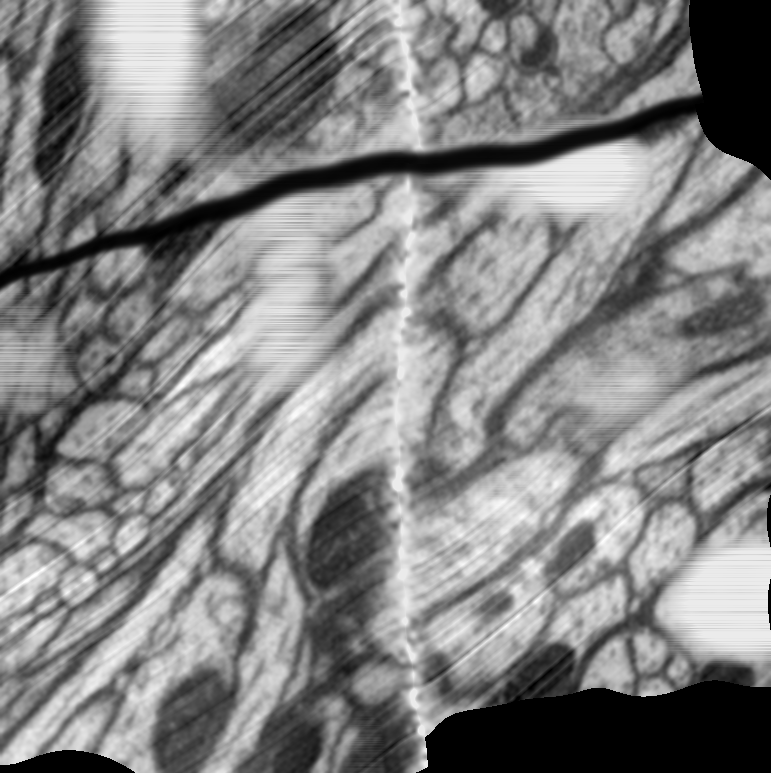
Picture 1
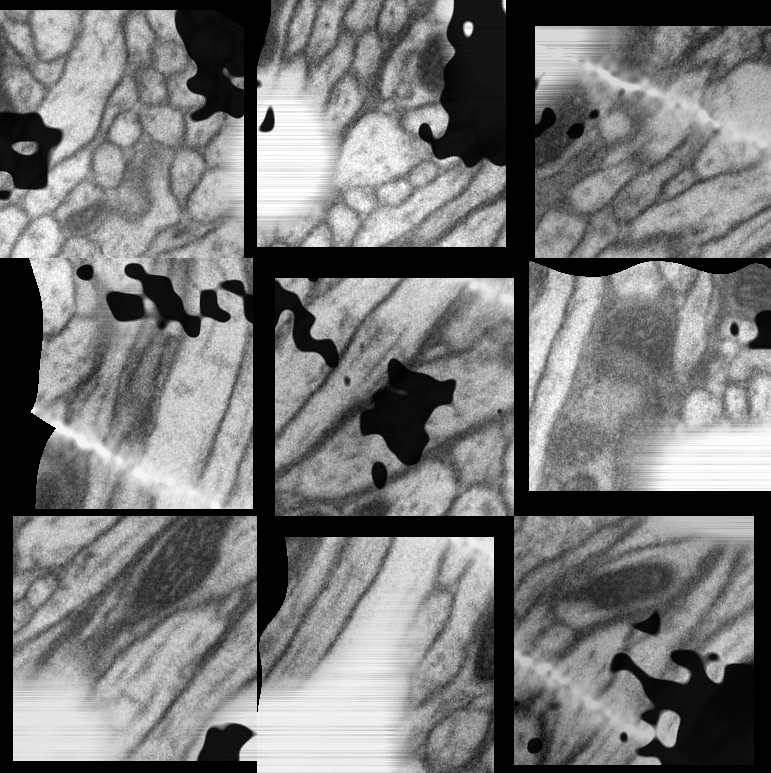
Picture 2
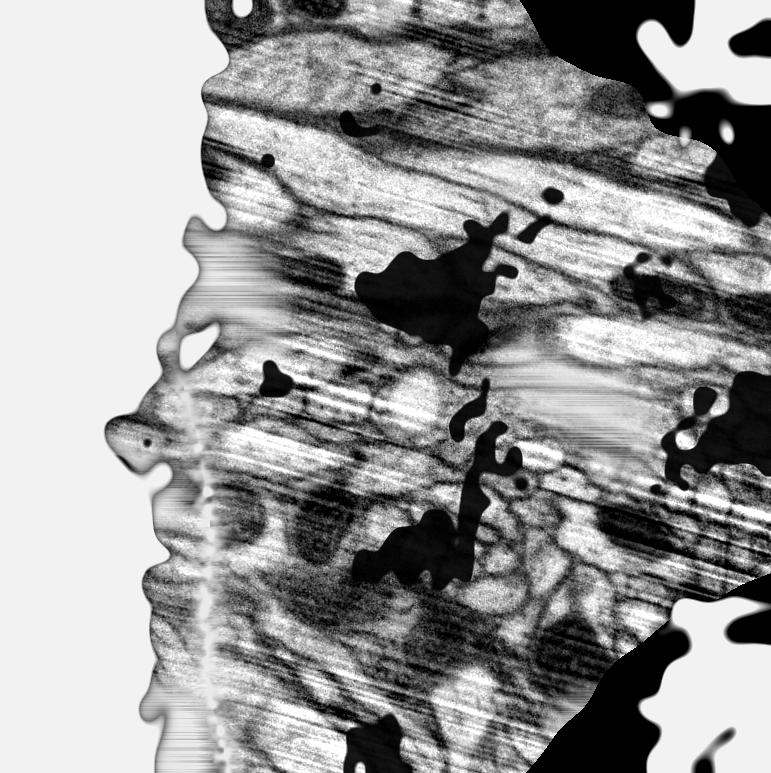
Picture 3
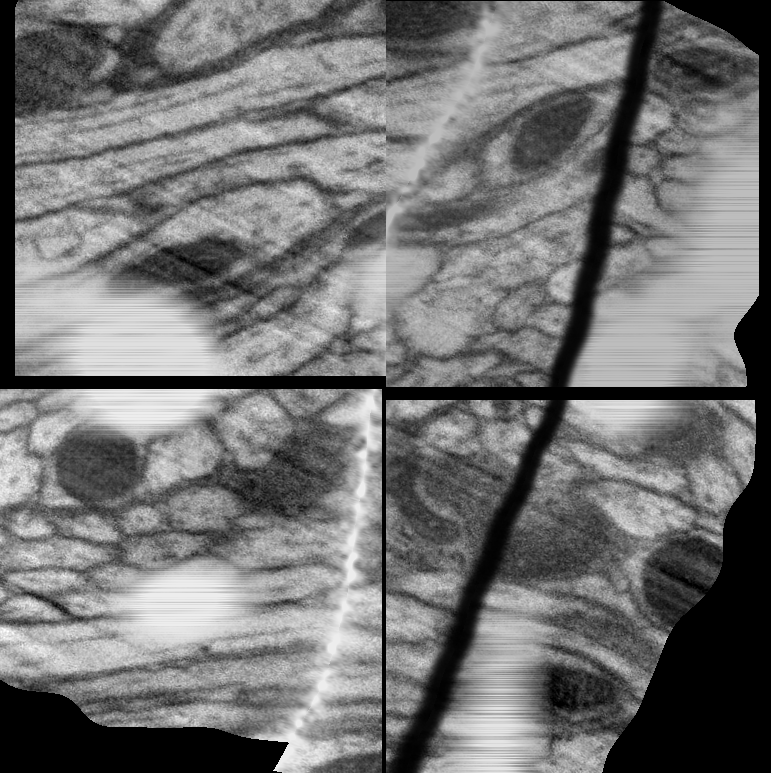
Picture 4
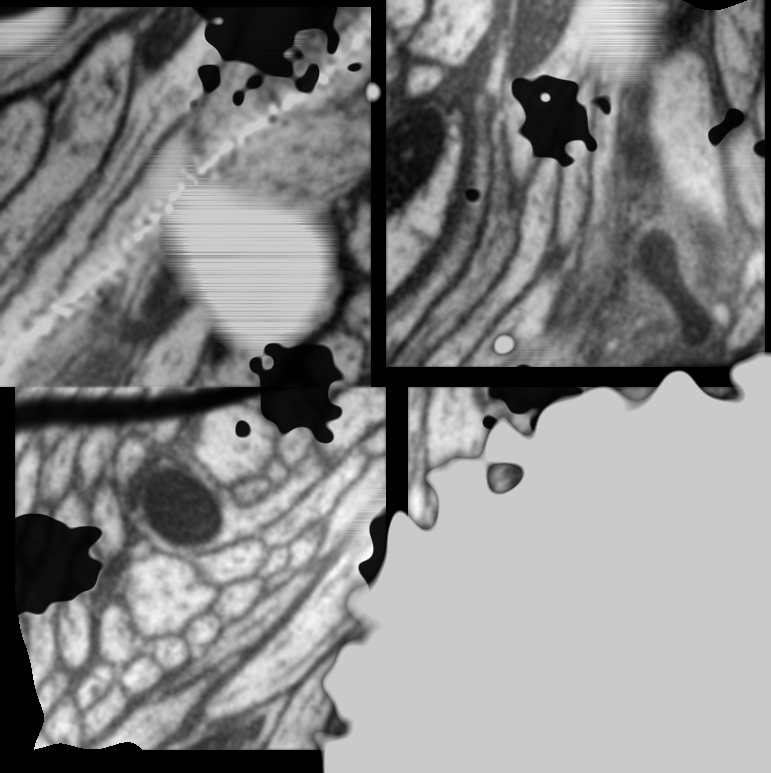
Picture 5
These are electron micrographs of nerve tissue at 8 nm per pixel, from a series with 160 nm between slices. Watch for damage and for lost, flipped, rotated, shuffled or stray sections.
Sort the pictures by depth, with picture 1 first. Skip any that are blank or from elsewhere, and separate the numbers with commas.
1, 3, 2, 4, 5

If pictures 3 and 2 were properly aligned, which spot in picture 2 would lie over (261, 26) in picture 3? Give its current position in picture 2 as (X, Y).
(328, 509)

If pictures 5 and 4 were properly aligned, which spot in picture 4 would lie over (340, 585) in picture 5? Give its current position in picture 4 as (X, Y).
(130, 277)

